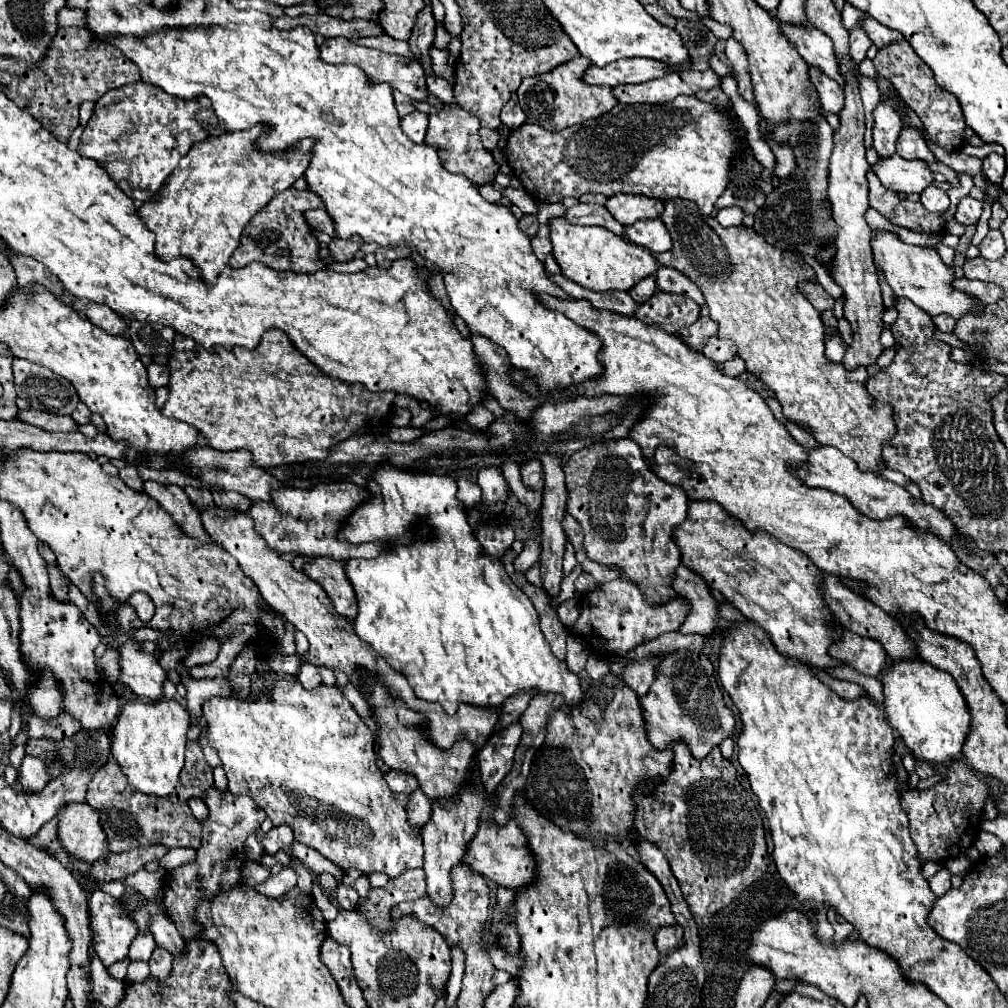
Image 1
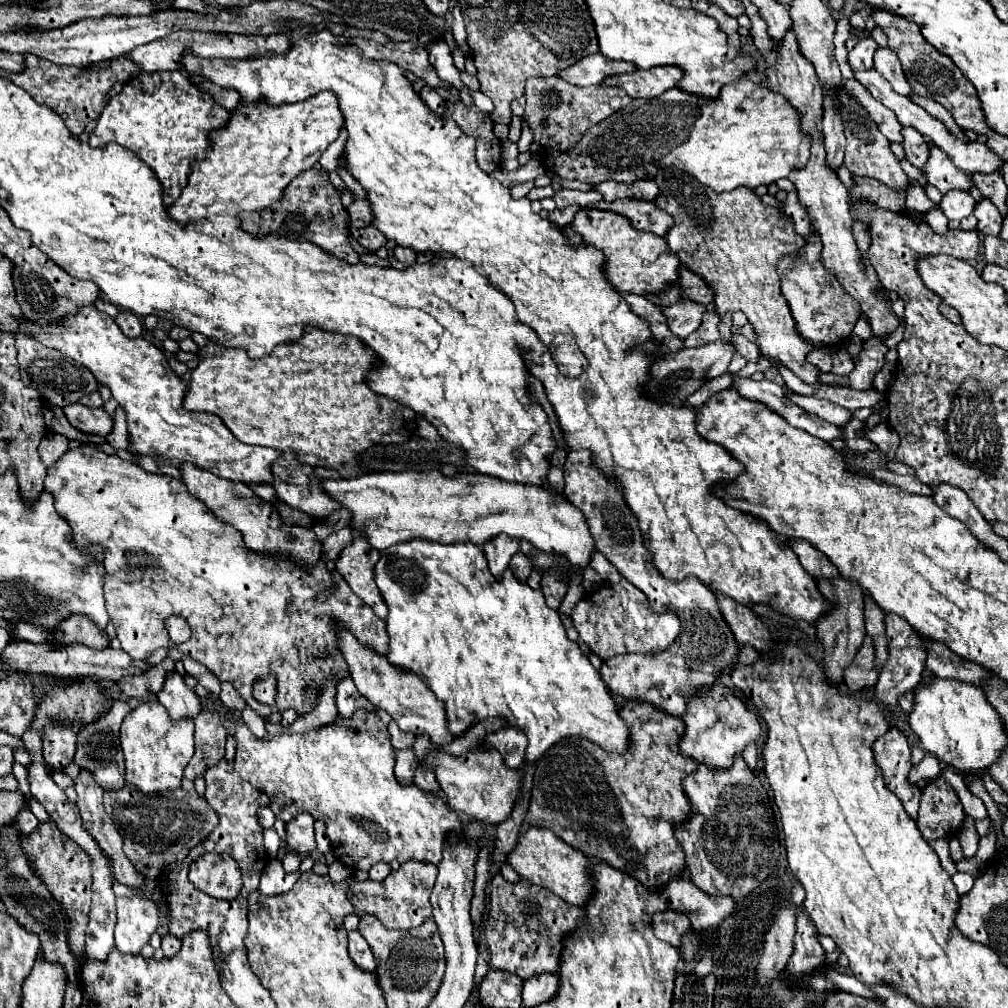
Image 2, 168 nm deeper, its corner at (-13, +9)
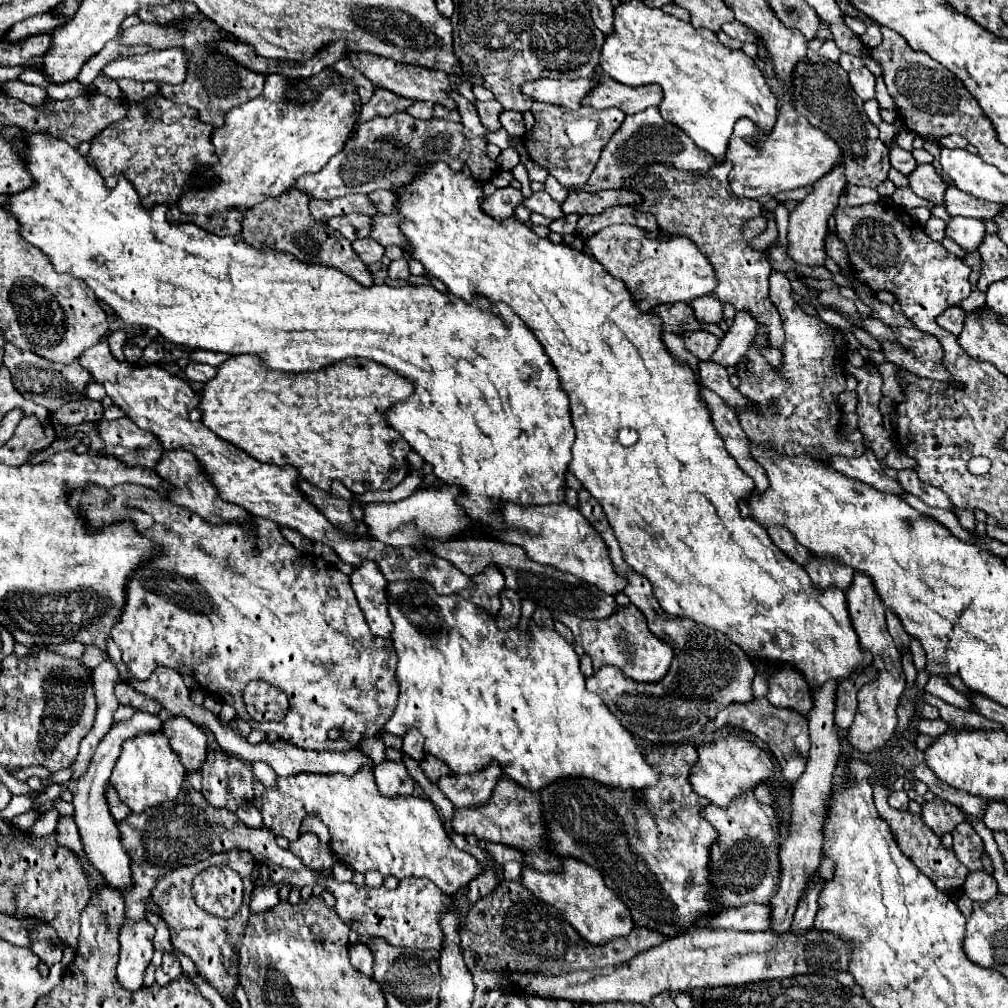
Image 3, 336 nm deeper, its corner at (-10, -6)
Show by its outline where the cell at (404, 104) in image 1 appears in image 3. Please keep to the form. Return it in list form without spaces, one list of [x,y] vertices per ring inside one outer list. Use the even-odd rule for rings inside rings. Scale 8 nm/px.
[[[376,88],[374,90],[374,96],[368,104],[362,106],[360,110],[360,120],[358,122],[364,122],[364,120],[370,120],[374,116],[390,116],[394,112],[400,112],[404,110],[408,104],[412,104],[412,100],[404,100],[402,96],[396,96],[394,92],[388,92],[384,88]]]

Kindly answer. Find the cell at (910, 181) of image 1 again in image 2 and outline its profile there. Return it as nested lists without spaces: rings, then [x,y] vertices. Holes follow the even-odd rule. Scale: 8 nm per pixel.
[[[937,145],[929,147],[929,159],[923,167],[923,175],[929,185],[935,185],[941,193],[947,193],[951,189],[967,191],[973,183],[969,175],[961,169],[957,169],[949,159],[947,153],[943,153]]]

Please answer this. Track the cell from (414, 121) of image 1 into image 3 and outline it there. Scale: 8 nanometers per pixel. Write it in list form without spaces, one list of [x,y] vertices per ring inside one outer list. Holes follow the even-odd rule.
[[[412,104],[412,106],[408,106],[404,112],[406,114],[410,114],[410,116],[414,116],[414,118],[418,118],[418,120],[430,120],[432,118],[432,104]]]

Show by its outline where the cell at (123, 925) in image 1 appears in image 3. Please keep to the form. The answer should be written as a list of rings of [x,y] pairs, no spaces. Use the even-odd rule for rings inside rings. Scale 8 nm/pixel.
[[[126,920],[120,930],[120,960],[118,960],[118,982],[122,988],[136,992],[144,984],[144,970],[148,968],[154,946],[154,926],[148,920]]]

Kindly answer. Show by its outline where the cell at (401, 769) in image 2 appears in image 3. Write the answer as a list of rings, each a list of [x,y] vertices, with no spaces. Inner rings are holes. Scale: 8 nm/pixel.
[[[384,760],[374,766],[374,778],[384,796],[410,796],[414,790],[414,780],[402,762]]]

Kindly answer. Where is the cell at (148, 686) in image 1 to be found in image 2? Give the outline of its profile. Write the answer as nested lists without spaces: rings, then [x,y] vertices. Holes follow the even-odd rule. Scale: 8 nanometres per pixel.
[[[169,671],[165,675],[165,683],[157,693],[157,699],[173,719],[183,719],[183,717],[193,719],[201,711],[199,697],[195,695],[193,689],[185,685],[183,677],[177,671]]]

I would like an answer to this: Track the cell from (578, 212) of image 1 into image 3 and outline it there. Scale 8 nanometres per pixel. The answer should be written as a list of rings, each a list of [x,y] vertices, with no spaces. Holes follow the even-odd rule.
[[[532,192],[530,198],[524,198],[522,204],[530,210],[530,212],[538,212],[538,214],[544,214],[548,218],[558,218],[562,212],[560,212],[560,204],[556,200],[550,198],[548,192]]]

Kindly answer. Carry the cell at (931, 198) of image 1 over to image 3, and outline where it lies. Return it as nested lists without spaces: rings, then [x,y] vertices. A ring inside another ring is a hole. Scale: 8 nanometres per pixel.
[[[956,216],[946,226],[946,236],[952,238],[966,252],[976,252],[986,236],[986,228],[980,220],[964,220]]]

